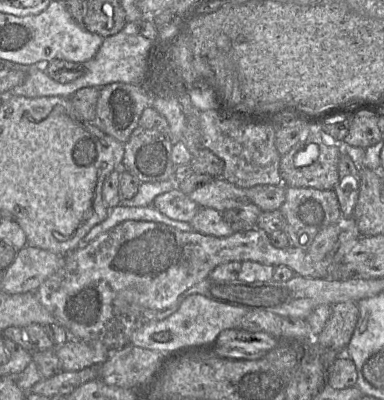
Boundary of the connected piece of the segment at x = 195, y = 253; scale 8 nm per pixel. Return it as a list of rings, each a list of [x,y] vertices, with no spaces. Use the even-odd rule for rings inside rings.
[[[127,220],[100,234],[89,244],[82,244],[66,254],[64,265],[46,279],[35,293],[71,339],[101,343],[108,350],[117,351],[129,345],[133,332],[144,325],[145,310],[165,310],[171,307],[183,292],[208,278],[215,267],[232,261],[254,261],[274,267],[284,265],[292,269],[295,275],[305,278],[346,280],[353,277],[344,263],[331,262],[329,254],[322,260],[314,261],[307,251],[299,248],[274,247],[270,235],[257,227],[234,232],[228,237],[215,237],[199,232],[183,232],[158,222]]]

